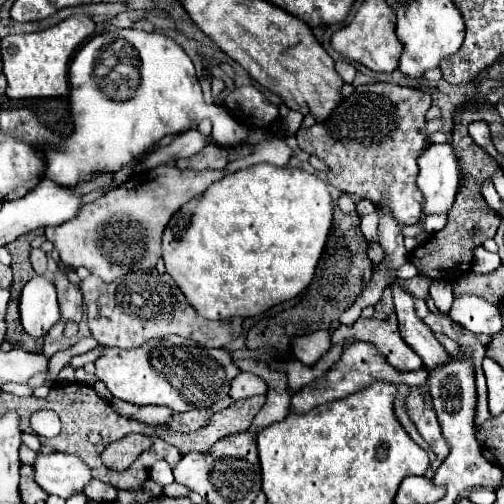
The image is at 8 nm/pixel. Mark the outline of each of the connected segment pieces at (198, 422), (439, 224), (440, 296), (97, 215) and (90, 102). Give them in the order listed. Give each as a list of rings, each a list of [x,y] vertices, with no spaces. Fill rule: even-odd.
[[[193,410],[189,414],[175,414],[169,420],[169,426],[173,426],[175,430],[195,430],[201,428],[211,416],[211,410]]]
[[[443,214],[443,216],[427,216],[427,218],[425,218],[423,222],[419,222],[419,224],[425,226],[423,232],[435,234],[435,232],[439,232],[441,228],[445,228],[445,224],[447,224],[447,214]]]
[[[435,280],[435,284],[431,286],[431,298],[435,302],[435,306],[439,308],[439,312],[449,314],[451,302],[453,302],[453,286],[447,280]]]
[[[271,136],[253,144],[249,156],[231,162],[225,170],[179,170],[175,166],[157,166],[145,174],[133,174],[119,188],[109,190],[99,200],[85,204],[81,212],[61,224],[45,228],[47,240],[55,246],[61,256],[61,262],[69,268],[85,266],[91,274],[99,276],[105,282],[113,282],[115,278],[135,272],[155,268],[155,262],[161,256],[161,236],[169,222],[169,218],[191,198],[205,192],[213,182],[221,180],[225,174],[249,168],[253,164],[277,164],[287,166],[293,150],[287,146],[285,138]]]
[[[115,28],[93,36],[75,54],[69,66],[69,84],[71,84],[71,116],[75,130],[67,138],[65,148],[45,150],[47,158],[45,178],[57,180],[63,186],[77,186],[93,172],[117,172],[119,168],[131,164],[133,158],[147,152],[163,136],[191,130],[205,118],[211,120],[213,142],[219,146],[239,146],[245,144],[249,136],[247,126],[237,122],[227,108],[205,102],[191,58],[175,40],[159,32],[145,32],[137,28]]]

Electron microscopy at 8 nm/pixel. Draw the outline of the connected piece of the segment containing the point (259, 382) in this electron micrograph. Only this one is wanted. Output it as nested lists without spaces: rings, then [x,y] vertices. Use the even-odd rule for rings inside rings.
[[[241,372],[233,382],[231,382],[231,392],[229,392],[229,398],[233,402],[237,400],[245,400],[245,398],[251,398],[255,394],[267,394],[267,382],[263,378],[259,378],[257,374],[251,374],[251,372]]]

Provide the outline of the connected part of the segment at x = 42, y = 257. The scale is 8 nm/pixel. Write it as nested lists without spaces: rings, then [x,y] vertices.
[[[39,248],[31,250],[31,264],[33,264],[37,274],[43,274],[45,268],[47,268],[47,254],[43,250],[39,250]]]

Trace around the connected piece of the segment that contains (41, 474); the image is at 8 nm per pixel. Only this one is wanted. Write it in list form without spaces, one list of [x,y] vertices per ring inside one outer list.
[[[39,454],[33,468],[37,484],[47,494],[57,494],[65,500],[77,492],[83,492],[93,480],[91,468],[77,456],[69,454]]]

